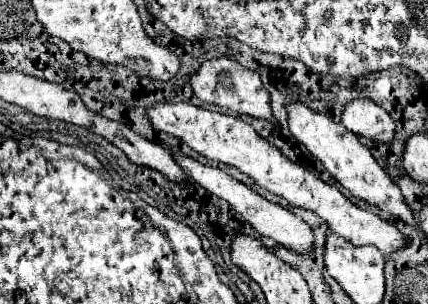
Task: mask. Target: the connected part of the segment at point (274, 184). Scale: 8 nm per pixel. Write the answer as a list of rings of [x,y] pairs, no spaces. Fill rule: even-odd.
[[[190,102],[152,104],[146,108],[146,116],[152,122],[156,132],[166,132],[166,134],[176,136],[178,140],[182,140],[184,144],[188,144],[190,148],[194,148],[198,154],[206,156],[208,160],[216,160],[226,166],[238,168],[242,174],[250,176],[260,188],[288,200],[290,206],[312,210],[328,224],[328,228],[334,234],[350,240],[354,246],[372,244],[380,252],[392,254],[406,244],[404,234],[400,234],[400,230],[394,224],[382,220],[380,216],[376,216],[372,212],[358,208],[338,188],[322,182],[318,176],[314,176],[300,164],[290,162],[278,148],[270,146],[264,138],[260,138],[256,134],[256,130],[250,124],[246,124],[238,116],[210,112],[206,108],[198,108]]]

